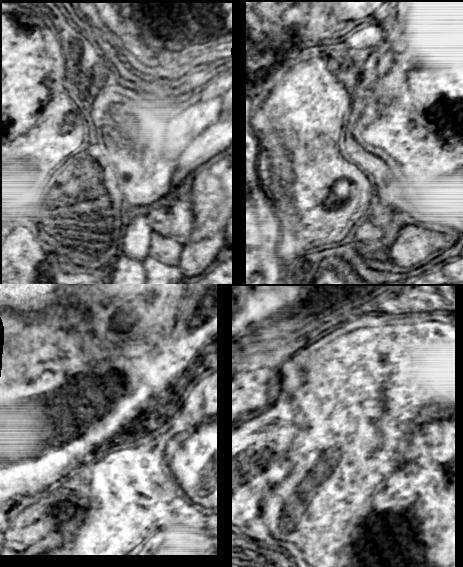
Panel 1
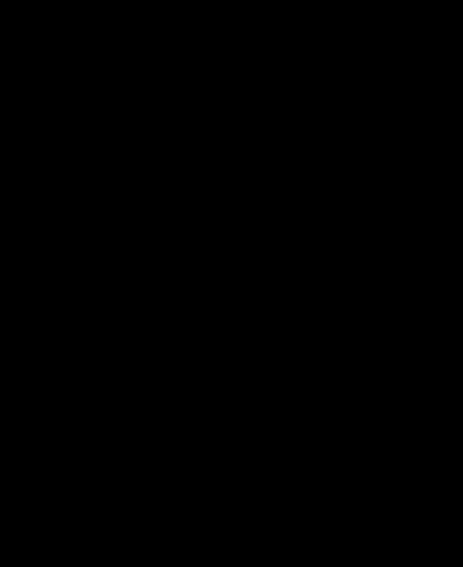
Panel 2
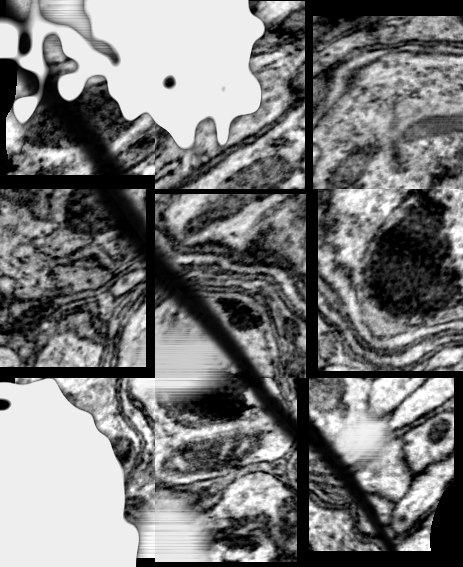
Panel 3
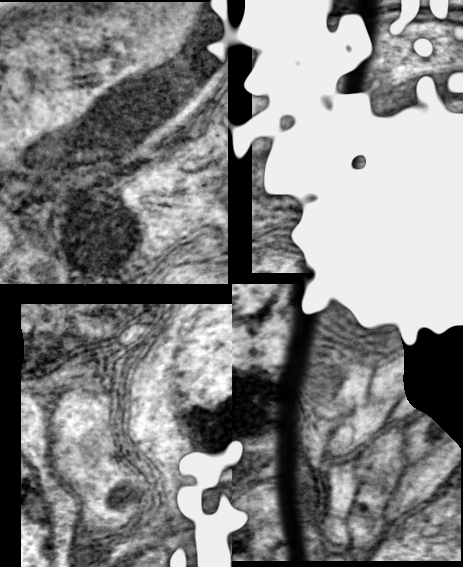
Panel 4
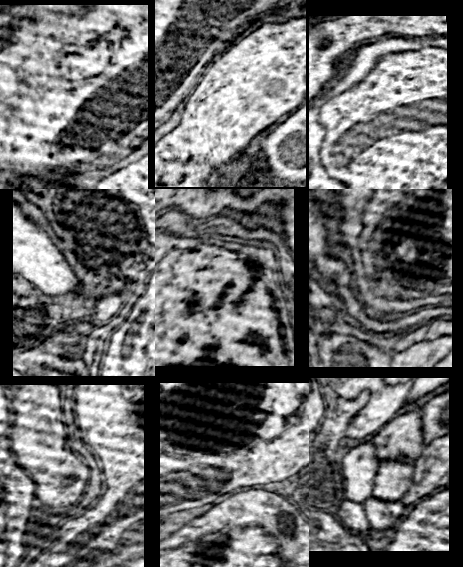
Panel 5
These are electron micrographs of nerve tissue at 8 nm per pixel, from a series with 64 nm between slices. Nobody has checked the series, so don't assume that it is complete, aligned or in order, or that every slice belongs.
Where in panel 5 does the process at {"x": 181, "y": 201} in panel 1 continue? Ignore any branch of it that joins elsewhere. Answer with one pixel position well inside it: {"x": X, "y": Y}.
{"x": 404, "y": 436}

